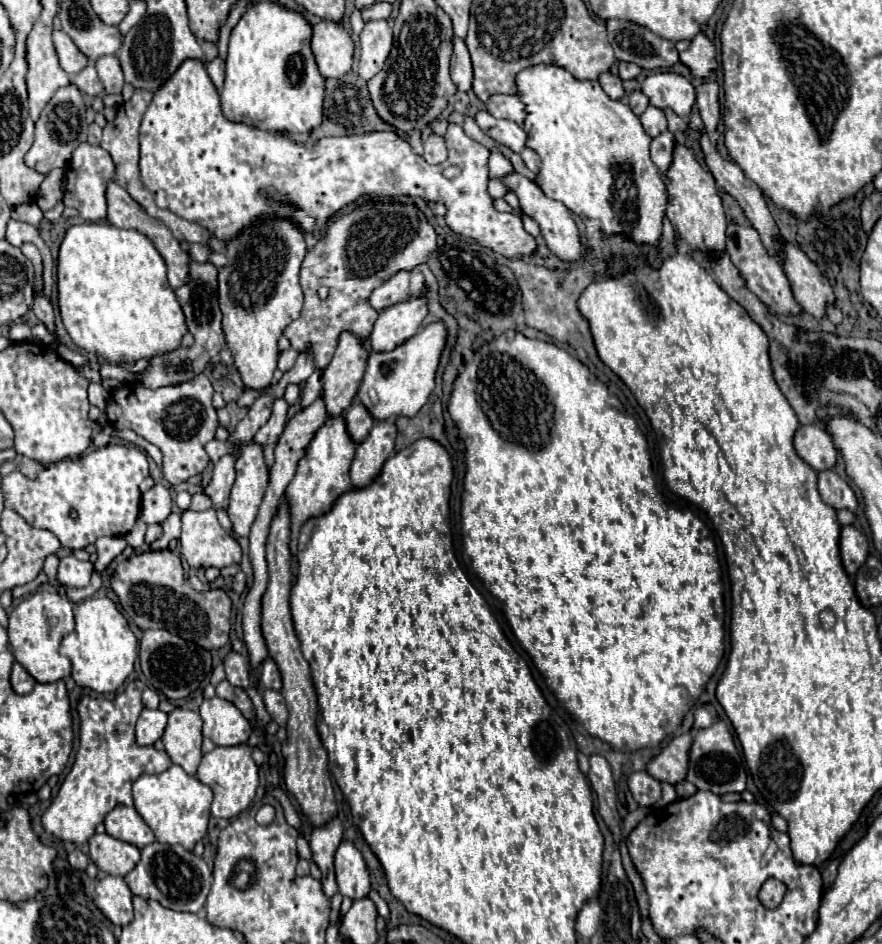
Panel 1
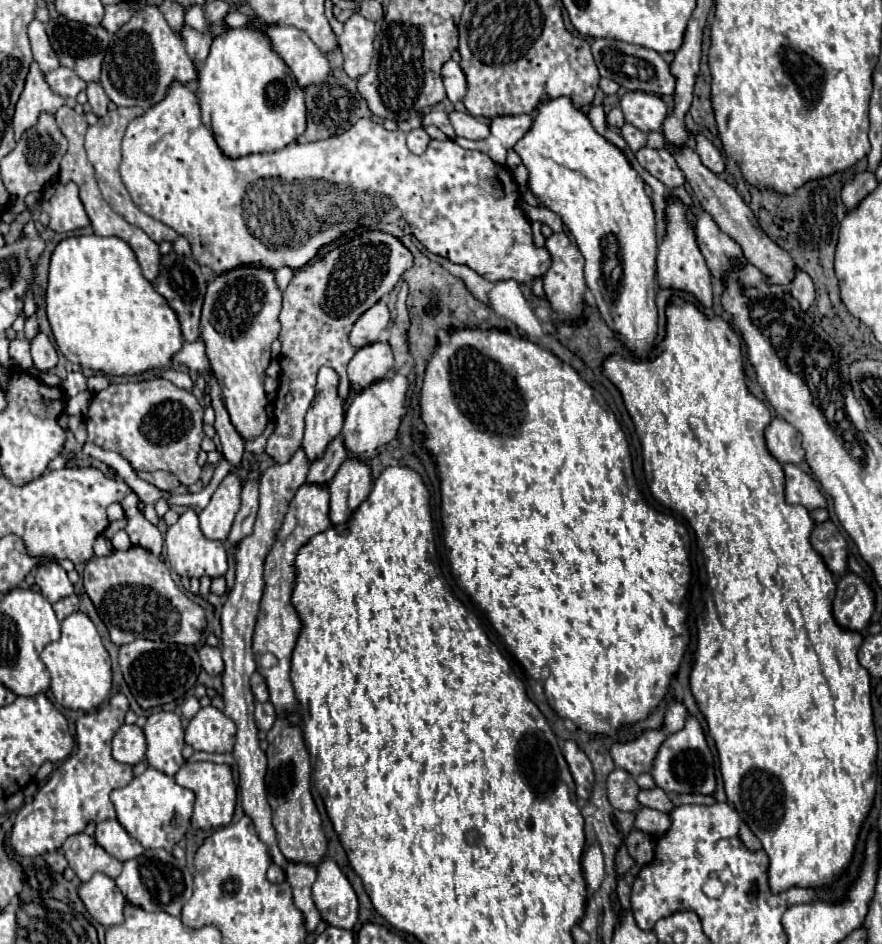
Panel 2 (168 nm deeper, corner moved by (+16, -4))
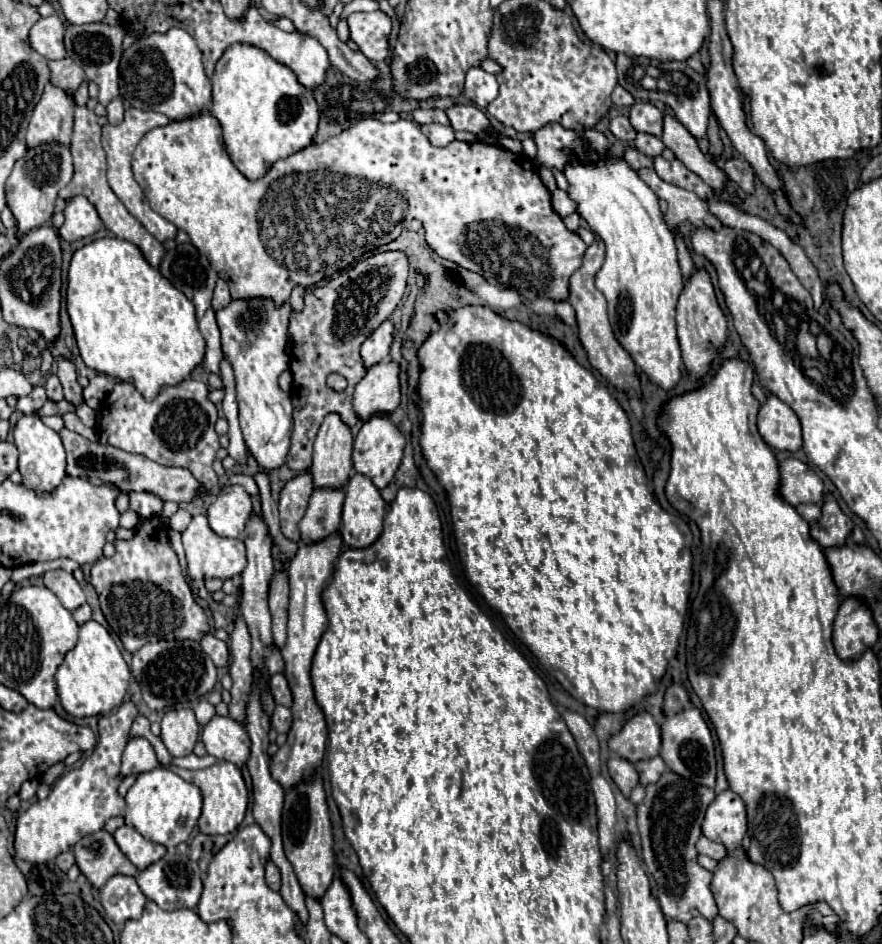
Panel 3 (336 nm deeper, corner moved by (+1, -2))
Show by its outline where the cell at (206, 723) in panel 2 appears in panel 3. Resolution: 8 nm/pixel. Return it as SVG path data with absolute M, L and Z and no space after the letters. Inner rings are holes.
M215 714L201 732L207 754L243 766L249 758L249 734L241 722L235 722L229 716Z

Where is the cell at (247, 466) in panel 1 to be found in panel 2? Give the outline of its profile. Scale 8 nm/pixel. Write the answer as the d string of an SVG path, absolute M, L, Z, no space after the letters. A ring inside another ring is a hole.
M230 472L210 498L210 504L200 512L200 530L208 540L226 540L234 516L240 510L240 480Z

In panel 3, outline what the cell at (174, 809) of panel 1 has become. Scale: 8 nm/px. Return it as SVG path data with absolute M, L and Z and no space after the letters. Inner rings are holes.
M159 766L151 772L139 774L135 784L125 794L125 822L133 826L143 838L149 842L161 844L165 848L175 848L181 842L187 842L191 832L197 826L197 820L201 816L201 804L203 796L201 790L179 778L175 772Z

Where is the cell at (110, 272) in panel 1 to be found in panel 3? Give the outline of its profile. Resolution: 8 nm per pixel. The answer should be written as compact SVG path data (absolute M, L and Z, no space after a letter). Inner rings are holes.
M115 236L99 238L81 246L73 254L67 284L67 312L83 362L101 374L133 384L147 400L153 400L161 386L179 384L189 378L191 370L203 362L205 340L197 328L193 304L167 278L163 278L159 270L149 266L133 242Z

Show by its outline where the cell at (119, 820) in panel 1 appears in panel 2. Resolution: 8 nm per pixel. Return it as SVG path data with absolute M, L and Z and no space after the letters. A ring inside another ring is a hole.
M106 820L100 822L96 826L96 834L94 834L96 842L110 854L116 856L120 862L138 858L144 848L138 840L134 840L122 826L118 820Z

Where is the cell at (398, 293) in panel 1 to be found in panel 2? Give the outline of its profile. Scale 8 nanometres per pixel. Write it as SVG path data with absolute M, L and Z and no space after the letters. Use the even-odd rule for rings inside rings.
M380 300L376 306L364 312L364 316L354 324L350 332L350 344L354 348L364 348L374 342L387 342L390 338L388 322L390 312L386 308L386 302Z

